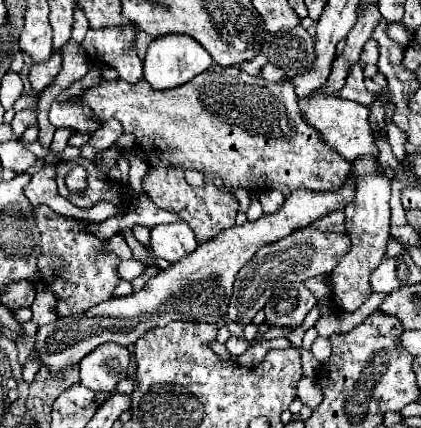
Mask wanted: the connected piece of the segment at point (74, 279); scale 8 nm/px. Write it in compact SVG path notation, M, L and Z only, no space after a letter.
M47 205L33 207L33 221L41 233L41 255L37 259L37 267L45 285L55 293L55 311L59 317L83 313L89 307L113 297L113 289L121 281L117 273L119 257L105 251L107 239L89 231L91 221L57 215Z

